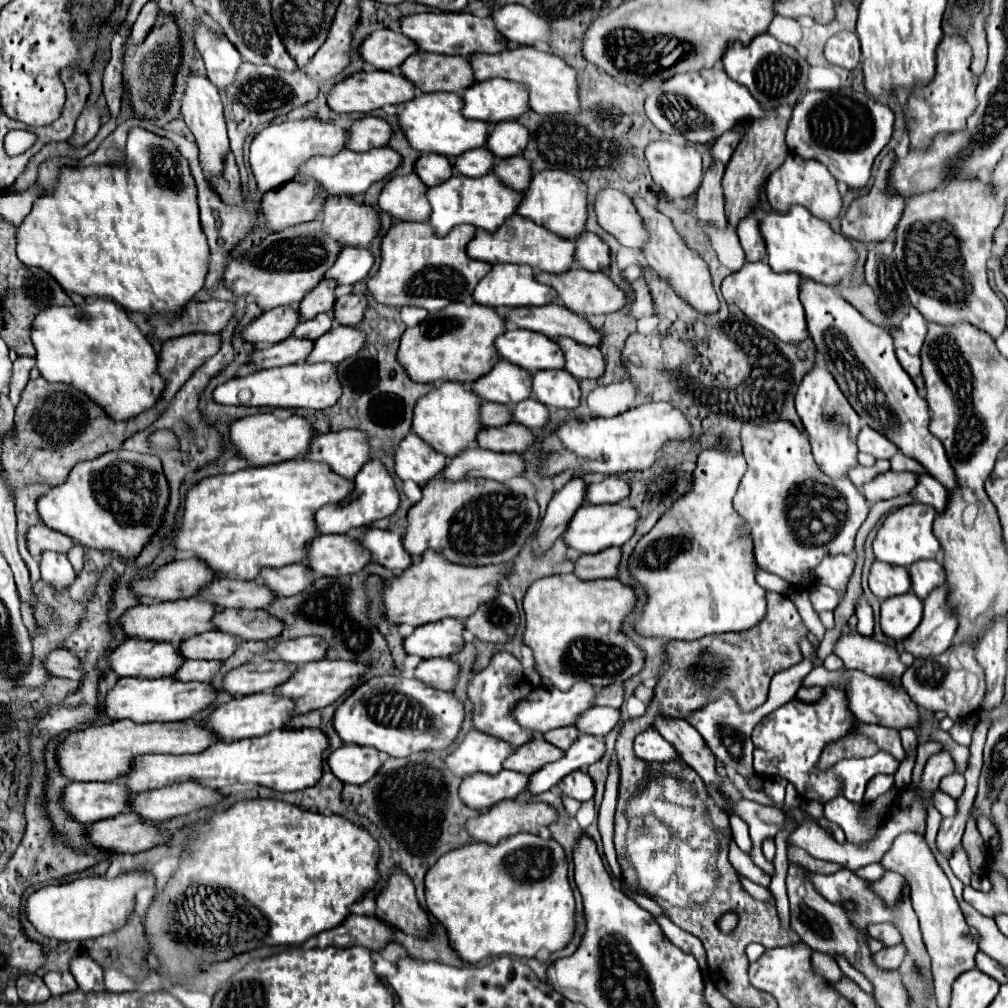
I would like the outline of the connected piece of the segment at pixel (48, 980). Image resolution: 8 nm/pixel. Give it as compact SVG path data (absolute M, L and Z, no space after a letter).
M47 972L43 976L43 982L47 984L47 988L51 990L53 996L77 990L77 982L73 980L71 972Z

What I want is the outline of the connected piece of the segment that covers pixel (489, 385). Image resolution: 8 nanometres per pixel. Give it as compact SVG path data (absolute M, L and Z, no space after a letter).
M499 360L493 370L473 384L473 390L481 400L515 406L521 400L531 398L531 372Z

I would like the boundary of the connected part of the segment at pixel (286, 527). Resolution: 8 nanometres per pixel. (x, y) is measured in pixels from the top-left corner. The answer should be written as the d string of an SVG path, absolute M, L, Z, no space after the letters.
M287 460L271 466L219 474L201 480L187 492L177 550L195 552L227 578L253 580L261 568L279 568L307 558L307 546L319 536L315 512L351 494L353 480L335 476L315 460Z

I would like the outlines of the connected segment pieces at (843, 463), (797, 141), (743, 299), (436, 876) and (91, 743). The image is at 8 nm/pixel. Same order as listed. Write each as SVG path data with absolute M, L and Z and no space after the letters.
M815 364L815 368L803 378L795 396L795 406L809 436L813 458L819 468L833 480L845 478L847 472L857 466L857 434L861 428L861 420L823 364Z
M849 88L835 92L809 90L793 108L793 118L787 128L787 146L805 160L819 160L835 180L847 184L847 188L861 190L869 182L873 160L889 142L891 134L893 112L873 96Z
M747 262L739 272L723 280L721 292L727 304L737 306L747 318L773 332L779 340L783 340L785 344L799 344L809 336L805 324L805 310L799 300L799 286L801 278L793 272L777 274L765 262Z
M515 834L499 844L469 844L443 854L425 876L427 910L447 928L451 946L469 964L485 958L517 956L535 958L541 950L563 950L575 934L575 898L567 878L567 858L563 846L537 834Z
M117 720L107 726L89 726L81 732L71 732L59 746L59 766L61 772L71 780L81 782L109 782L123 778L131 760L143 754L189 754L203 752L217 740L195 722L145 722L137 724L133 720Z

